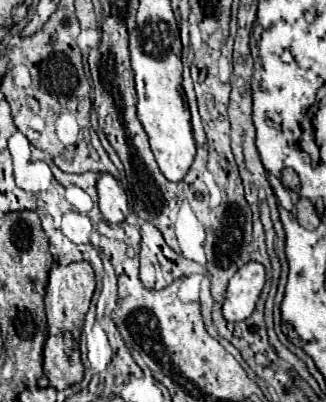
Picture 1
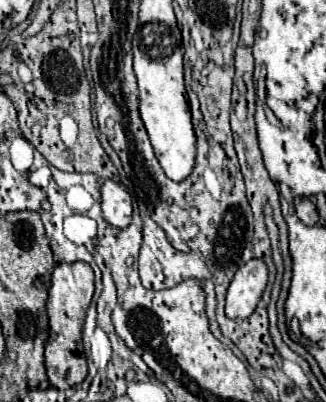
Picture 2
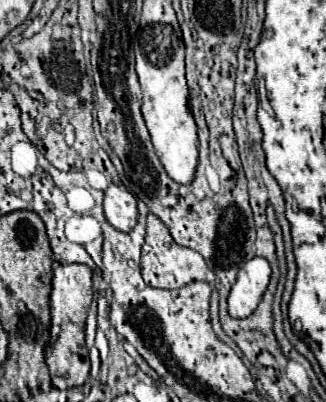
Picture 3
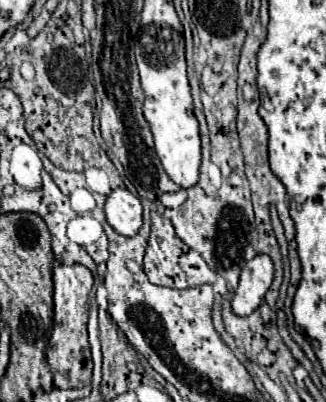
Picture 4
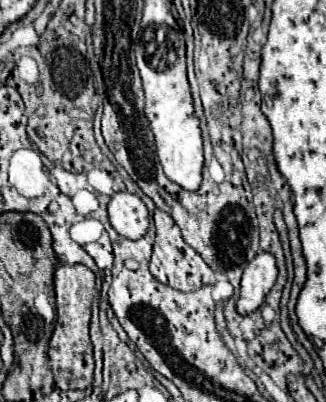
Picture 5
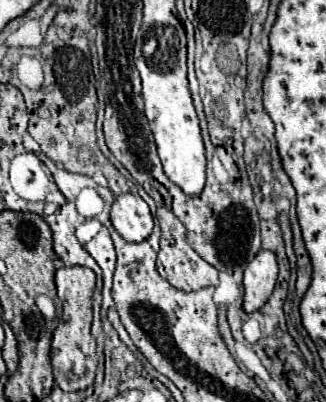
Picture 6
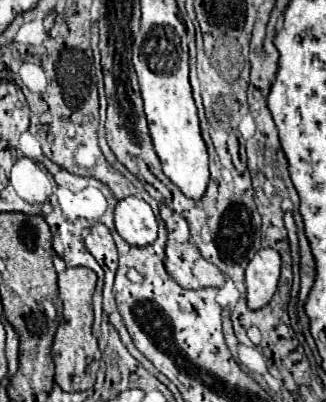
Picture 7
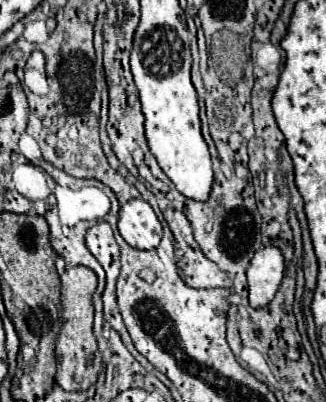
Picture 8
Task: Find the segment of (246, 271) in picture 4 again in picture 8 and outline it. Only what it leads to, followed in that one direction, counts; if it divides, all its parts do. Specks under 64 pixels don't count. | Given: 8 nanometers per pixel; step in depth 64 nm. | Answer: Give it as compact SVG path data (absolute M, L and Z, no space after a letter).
M266 246L260 248L248 268L248 292L250 292L250 306L260 308L266 306L284 276L284 256L280 248L276 246Z

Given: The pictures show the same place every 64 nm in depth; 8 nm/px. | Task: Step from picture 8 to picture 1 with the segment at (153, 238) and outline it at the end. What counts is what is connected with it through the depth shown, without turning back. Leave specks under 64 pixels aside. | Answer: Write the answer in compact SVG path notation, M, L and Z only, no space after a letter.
M102 174L98 180L98 196L102 216L110 224L120 224L128 216L128 196L120 182L116 182L110 174Z

